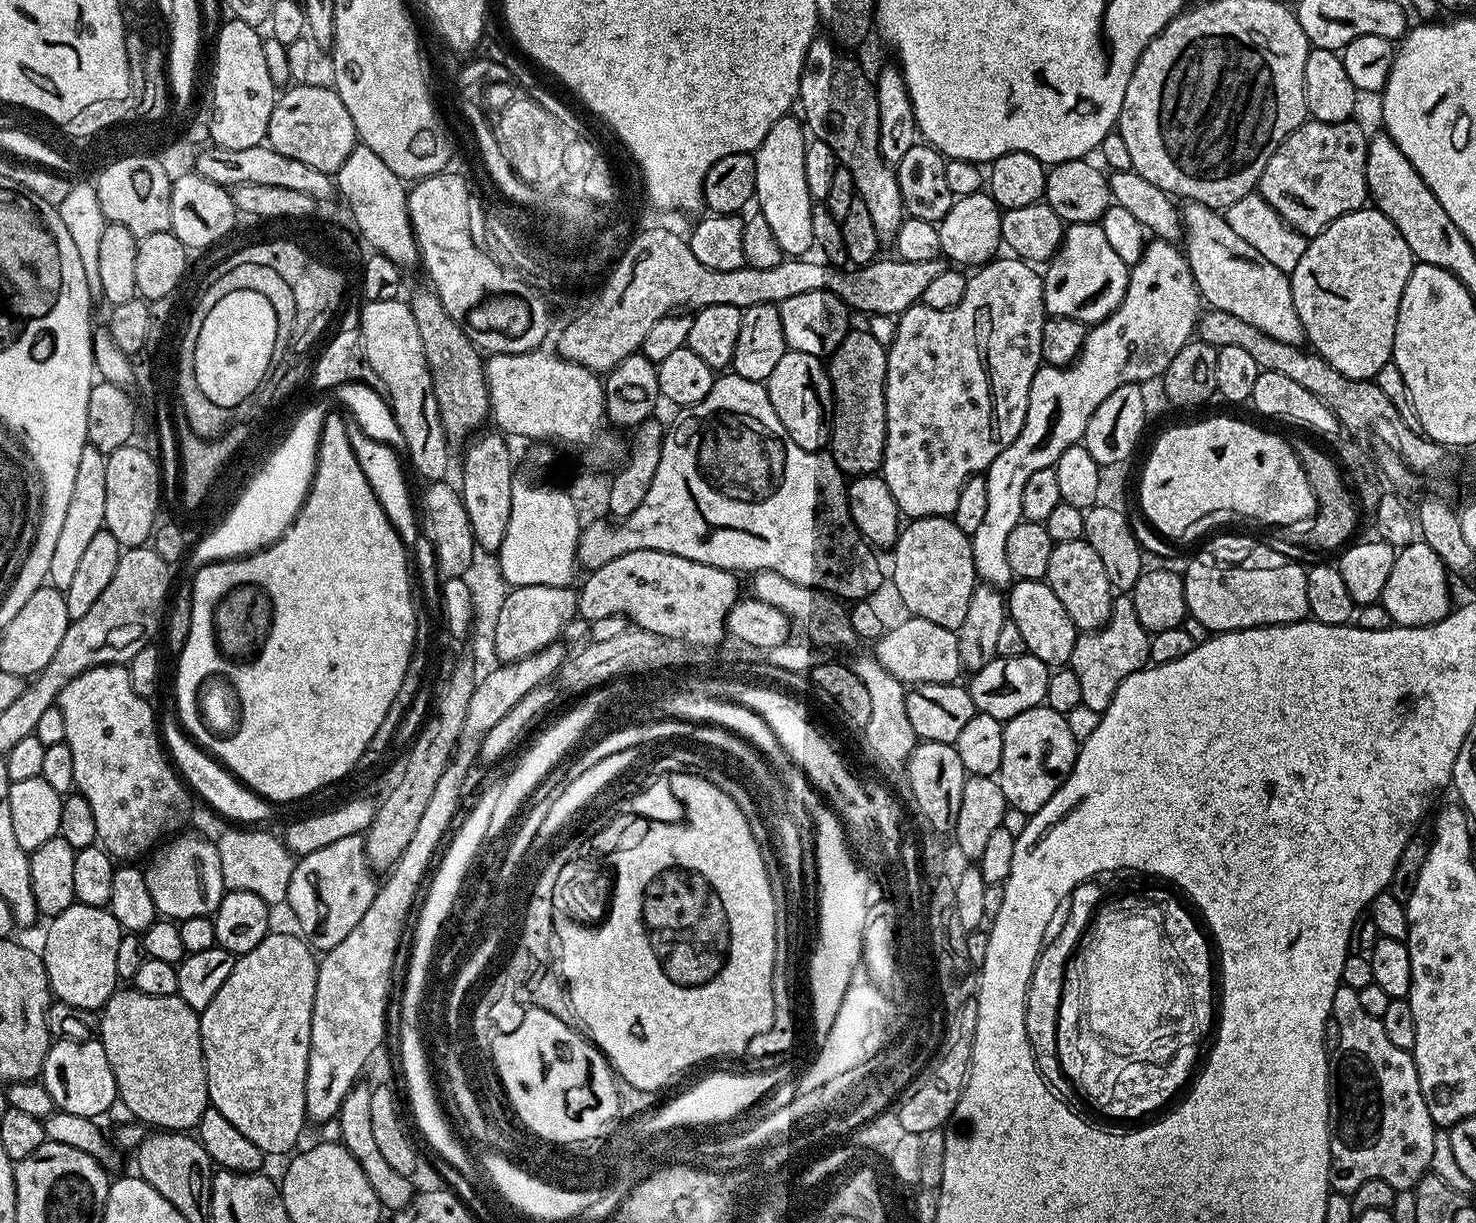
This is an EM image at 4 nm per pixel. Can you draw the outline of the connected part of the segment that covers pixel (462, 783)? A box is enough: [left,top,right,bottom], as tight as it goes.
[304,664,528,1126]

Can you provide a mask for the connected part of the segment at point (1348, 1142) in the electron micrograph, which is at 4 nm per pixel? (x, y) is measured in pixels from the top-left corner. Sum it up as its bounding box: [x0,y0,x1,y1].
[1328,988,1438,1194]

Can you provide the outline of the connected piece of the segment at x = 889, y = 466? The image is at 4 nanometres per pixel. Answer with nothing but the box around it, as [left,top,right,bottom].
[882,258,1044,517]

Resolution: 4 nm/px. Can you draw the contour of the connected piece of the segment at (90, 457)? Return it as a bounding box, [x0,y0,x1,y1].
[48,443,110,590]

